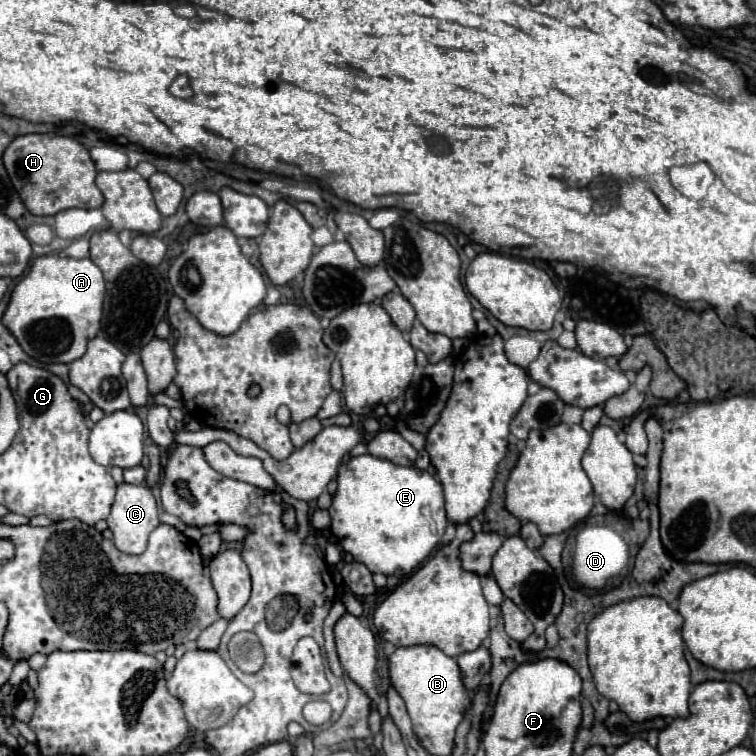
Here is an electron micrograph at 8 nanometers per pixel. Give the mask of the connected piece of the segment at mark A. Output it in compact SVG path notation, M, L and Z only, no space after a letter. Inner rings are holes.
M38 257L24 279L14 287L8 309L2 317L2 323L18 339L20 347L40 363L72 363L74 359L86 353L86 345L100 331L102 319L102 301L105 298L105 279L102 271L90 259L72 259L72 257Z

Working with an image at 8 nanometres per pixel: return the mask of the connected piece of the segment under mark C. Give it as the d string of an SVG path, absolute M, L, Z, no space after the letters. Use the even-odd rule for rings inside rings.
M120 483L116 491L116 499L112 503L110 515L108 515L108 529L112 531L112 541L122 553L138 555L146 549L148 535L160 525L158 521L158 505L152 495L152 491L146 485L130 485L130 483Z

